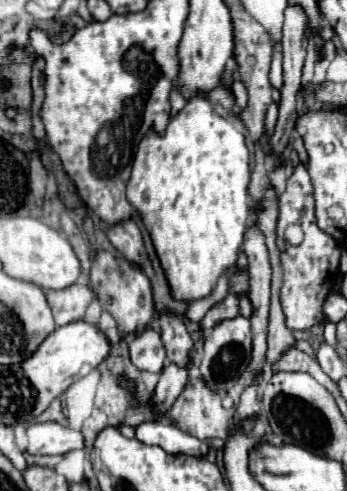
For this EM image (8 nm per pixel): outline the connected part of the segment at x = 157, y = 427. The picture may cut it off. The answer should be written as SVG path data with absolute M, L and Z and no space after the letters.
M152 420L136 426L136 438L140 442L148 442L168 450L168 454L196 454L204 456L208 452L208 444L182 432L178 426L168 426L166 422Z

